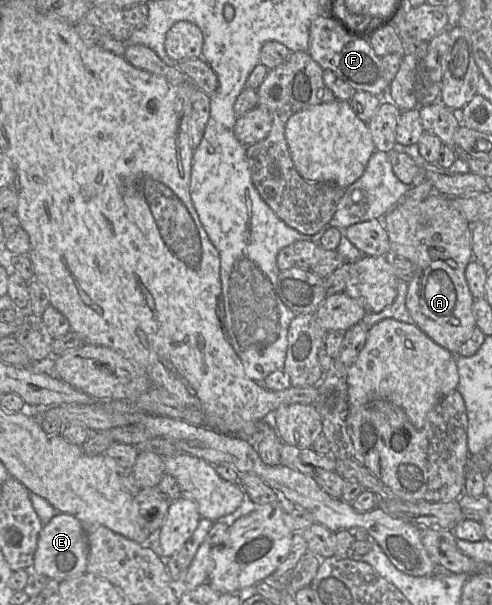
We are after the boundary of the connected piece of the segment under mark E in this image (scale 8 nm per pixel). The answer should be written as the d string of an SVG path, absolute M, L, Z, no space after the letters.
M58 512L43 525L34 553L32 571L62 582L87 572L89 544L84 524L68 513Z

